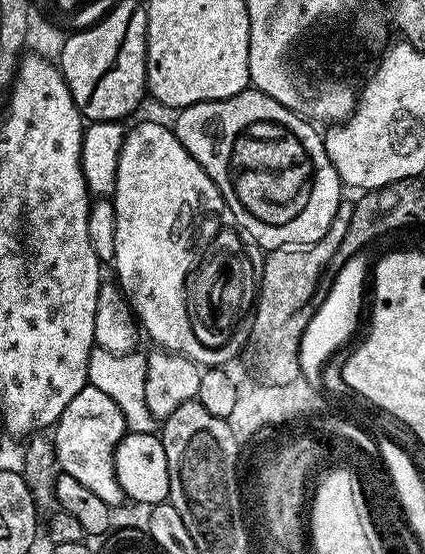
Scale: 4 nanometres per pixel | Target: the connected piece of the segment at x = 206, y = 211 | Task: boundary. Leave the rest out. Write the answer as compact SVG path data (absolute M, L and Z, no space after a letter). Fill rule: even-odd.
M145 120L142 124L137 124L134 128L130 127L125 136L125 141L121 147L119 154L119 166L115 174L115 186L111 193L111 201L113 200L113 232L117 237L113 240L113 258L111 264L116 269L116 283L119 285L125 298L129 301L130 307L136 319L139 321L140 327L143 329L144 335L150 336L154 340L158 349L168 353L177 353L191 359L200 366L225 366L228 365L229 351L228 347L208 348L203 346L203 342L199 342L199 338L195 338L195 330L191 330L191 322L187 318L187 310L185 309L185 280L189 277L189 273L193 271L195 265L210 251L209 243L217 236L217 219L220 218L221 212L226 211L225 200L221 196L221 191L215 186L215 182L203 170L203 166L199 166L199 162L195 162L195 158L191 158L191 154L179 142L176 131L172 127L164 128L161 124L156 124L153 120ZM137 228L142 228L145 233L137 236Z

